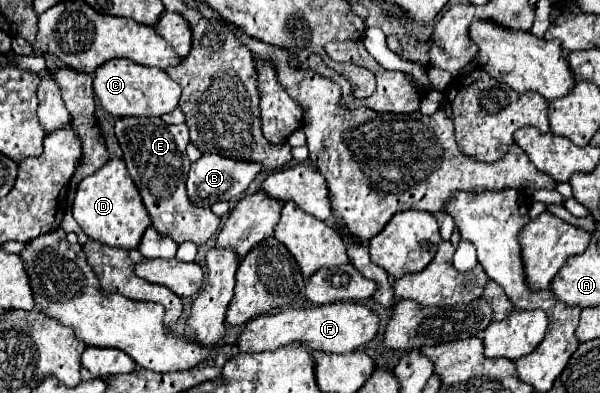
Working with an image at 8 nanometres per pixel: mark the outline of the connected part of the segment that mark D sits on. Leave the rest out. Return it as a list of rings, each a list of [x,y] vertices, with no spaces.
[[[111,159],[109,163],[105,163],[105,167],[99,167],[93,175],[85,177],[77,185],[73,217],[89,239],[97,239],[105,245],[121,249],[135,249],[141,241],[143,231],[151,225],[149,213],[141,203],[141,195],[131,181],[123,159]]]

